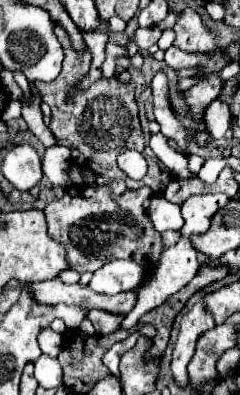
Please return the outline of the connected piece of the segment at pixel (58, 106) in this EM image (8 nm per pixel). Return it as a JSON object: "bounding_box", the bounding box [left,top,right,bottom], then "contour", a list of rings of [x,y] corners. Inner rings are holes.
{"bounding_box":[35,26,145,178],"contour":[[[57,26],[55,34],[65,52],[63,70],[59,78],[55,78],[49,84],[35,82],[35,88],[39,90],[43,102],[51,106],[49,130],[55,134],[61,146],[71,148],[71,158],[79,164],[79,168],[89,168],[89,170],[95,170],[97,174],[107,174],[113,178],[127,178],[125,172],[121,172],[117,166],[117,156],[129,148],[135,148],[135,150],[145,148],[145,136],[141,130],[137,102],[135,102],[135,82],[133,80],[119,82],[117,78],[99,78],[87,90],[73,92],[71,86],[79,86],[83,76],[87,76],[93,58],[89,50],[79,52],[71,46],[71,40],[65,28]]]}

